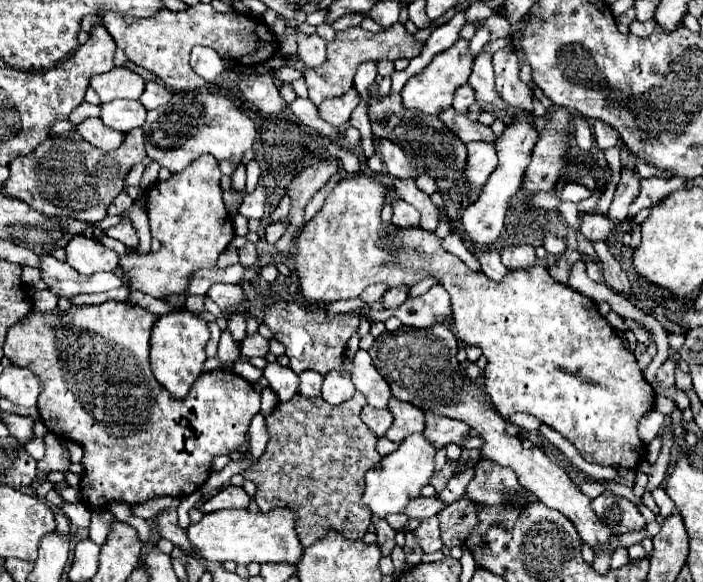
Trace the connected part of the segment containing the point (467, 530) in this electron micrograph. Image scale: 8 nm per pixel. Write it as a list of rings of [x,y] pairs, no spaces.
[[[464,494],[460,500],[440,510],[436,518],[440,522],[440,536],[444,546],[462,546],[464,540],[472,534],[472,528],[476,528],[476,504],[472,504],[472,500],[468,500]]]

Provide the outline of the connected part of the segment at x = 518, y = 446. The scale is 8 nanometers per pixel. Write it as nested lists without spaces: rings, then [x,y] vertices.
[[[444,324],[432,328],[404,326],[396,332],[386,330],[380,338],[374,340],[374,346],[368,350],[368,354],[372,356],[372,364],[384,376],[384,380],[388,380],[398,400],[410,402],[420,410],[430,410],[438,416],[462,420],[472,426],[472,430],[486,442],[480,450],[480,456],[512,468],[526,490],[530,490],[550,508],[556,508],[558,512],[568,516],[568,520],[576,526],[582,542],[588,544],[594,552],[598,546],[606,546],[608,552],[614,554],[616,548],[610,544],[610,538],[616,534],[598,520],[590,506],[590,498],[584,496],[580,488],[568,478],[568,474],[558,464],[554,464],[540,448],[534,446],[532,450],[524,450],[518,436],[506,434],[506,420],[496,412],[496,408],[492,408],[492,404],[488,404],[482,388],[462,376],[456,352],[458,340],[454,332]]]

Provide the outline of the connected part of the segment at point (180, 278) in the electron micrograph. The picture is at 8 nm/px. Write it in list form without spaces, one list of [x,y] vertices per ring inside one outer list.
[[[200,156],[180,174],[172,174],[166,182],[154,182],[146,190],[146,212],[150,218],[152,238],[162,242],[158,252],[120,256],[120,268],[128,276],[132,290],[140,290],[154,298],[184,294],[188,280],[200,268],[216,268],[218,256],[234,238],[232,216],[222,202],[220,168],[214,156]]]

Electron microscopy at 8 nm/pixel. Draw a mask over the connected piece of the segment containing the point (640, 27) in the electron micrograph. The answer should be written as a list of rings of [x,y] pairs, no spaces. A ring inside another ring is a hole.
[[[634,20],[634,22],[630,24],[630,32],[632,32],[632,34],[636,34],[636,36],[640,36],[640,38],[646,38],[646,36],[650,36],[650,34],[652,34],[654,26],[656,26],[656,22],[654,22],[654,20],[650,20],[650,22]]]

